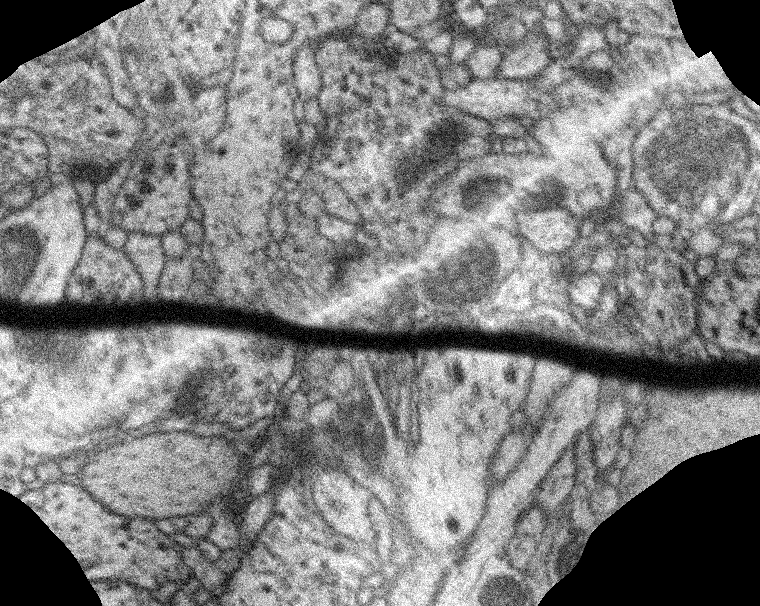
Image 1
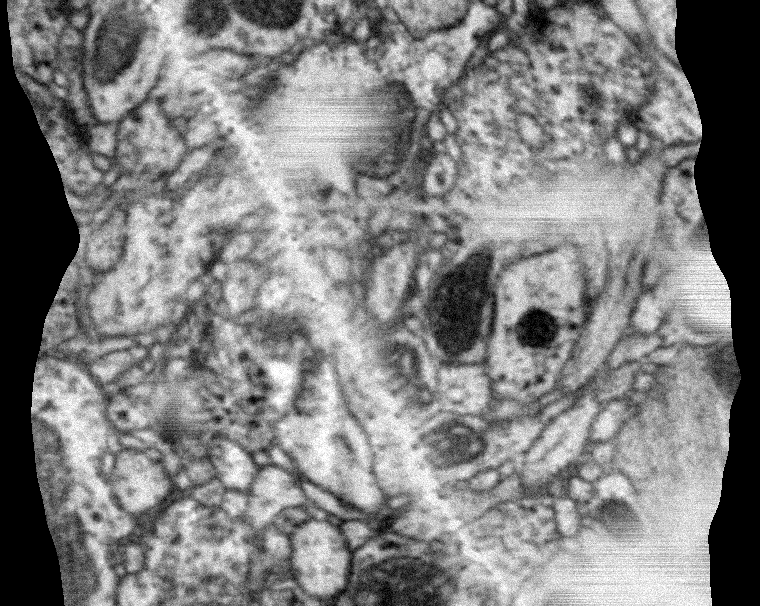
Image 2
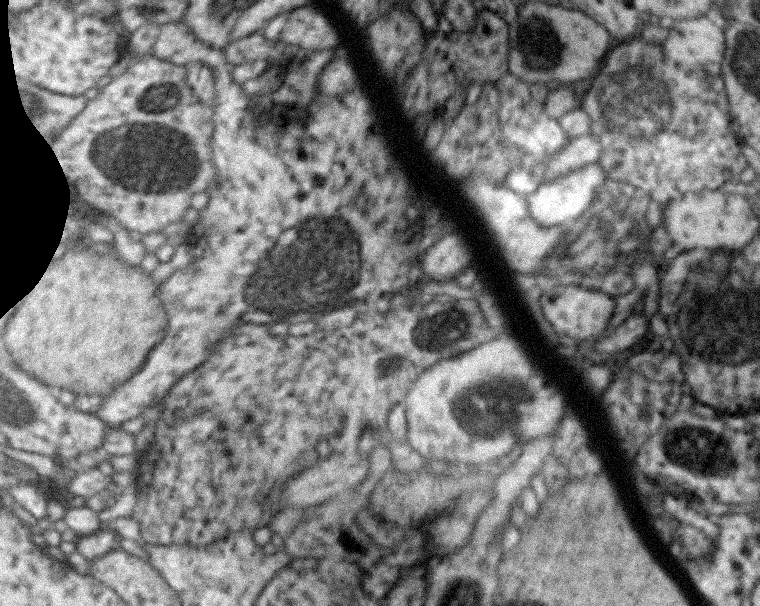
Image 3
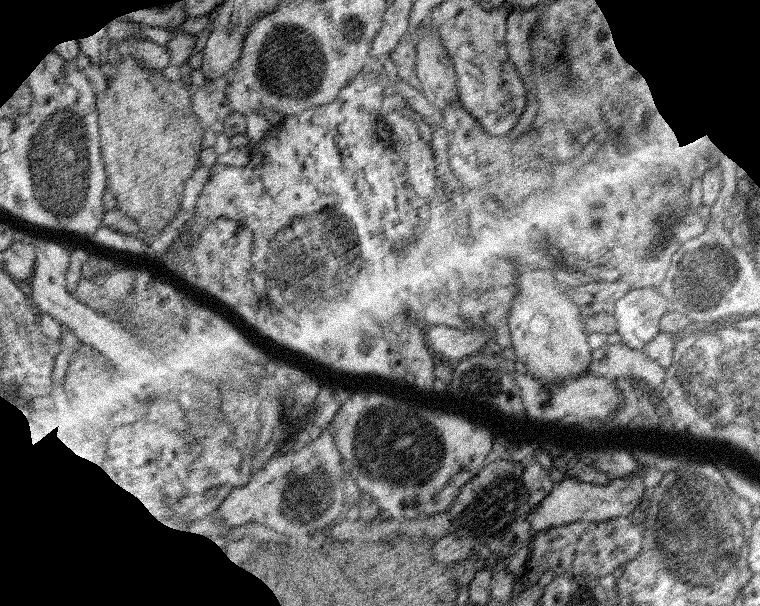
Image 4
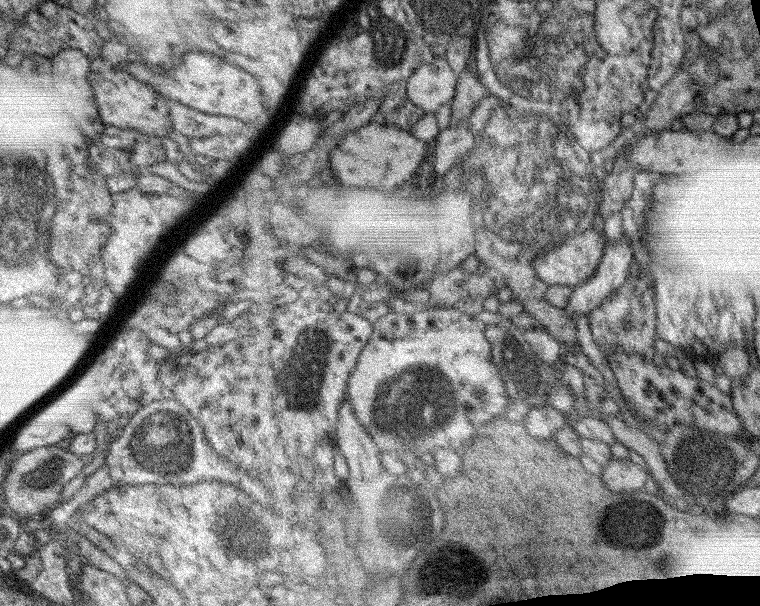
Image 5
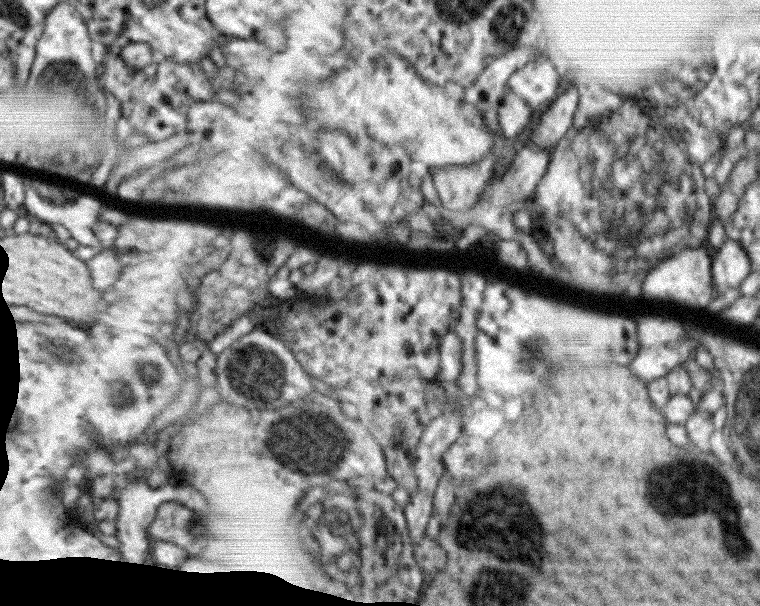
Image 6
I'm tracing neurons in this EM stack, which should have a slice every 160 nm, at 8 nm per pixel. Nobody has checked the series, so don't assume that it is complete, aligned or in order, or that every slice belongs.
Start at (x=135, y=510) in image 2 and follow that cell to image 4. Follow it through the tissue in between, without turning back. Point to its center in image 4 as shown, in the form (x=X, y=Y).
(x=710, y=282)

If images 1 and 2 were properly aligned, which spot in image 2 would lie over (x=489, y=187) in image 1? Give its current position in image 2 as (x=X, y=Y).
(x=327, y=450)

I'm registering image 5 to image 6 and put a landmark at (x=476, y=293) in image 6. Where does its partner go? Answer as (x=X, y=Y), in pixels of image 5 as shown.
(x=369, y=334)

